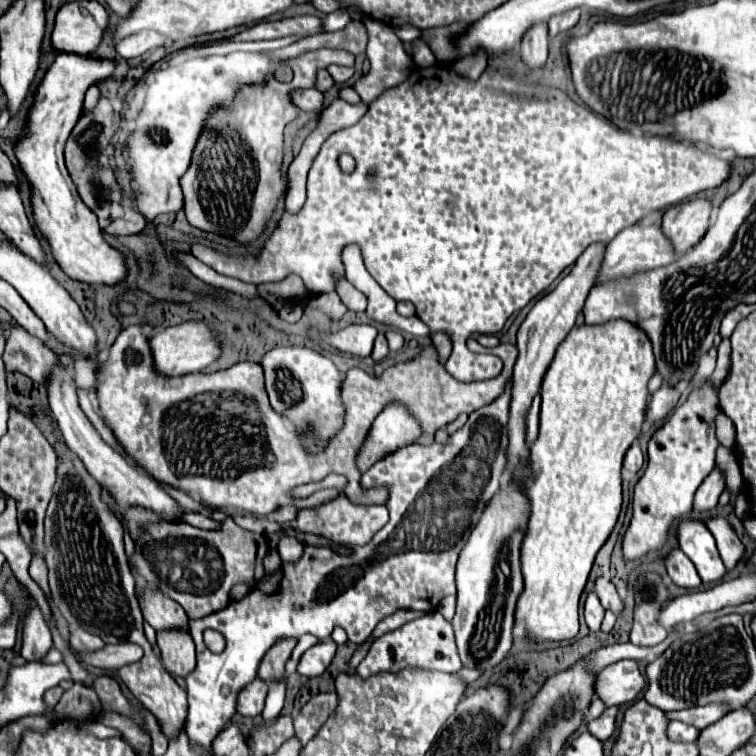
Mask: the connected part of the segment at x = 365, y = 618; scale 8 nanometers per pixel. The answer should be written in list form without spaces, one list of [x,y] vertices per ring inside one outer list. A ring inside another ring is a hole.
[[[507,384],[507,390],[503,392],[503,396],[499,396],[493,404],[483,406],[481,410],[475,410],[473,414],[469,414],[467,424],[465,424],[459,432],[455,432],[455,434],[451,436],[451,440],[449,440],[447,446],[441,446],[441,444],[437,444],[437,442],[433,442],[431,446],[405,446],[405,448],[397,450],[395,456],[387,456],[385,460],[375,462],[375,464],[363,474],[363,478],[361,478],[363,488],[387,486],[387,488],[391,490],[389,500],[387,500],[387,508],[389,508],[391,520],[387,522],[387,526],[385,526],[381,532],[375,534],[375,538],[373,538],[369,544],[365,544],[365,546],[353,546],[353,556],[339,556],[339,554],[335,554],[335,552],[329,550],[329,548],[305,546],[305,554],[303,554],[303,558],[301,558],[299,562],[295,562],[295,564],[281,564],[281,568],[279,568],[275,574],[271,574],[271,578],[269,578],[267,582],[259,582],[243,600],[231,602],[227,608],[223,608],[223,610],[219,610],[219,612],[213,612],[213,614],[209,614],[209,616],[205,616],[205,618],[189,620],[191,636],[193,636],[195,646],[197,646],[197,666],[195,666],[195,672],[191,672],[191,674],[185,678],[185,684],[187,684],[187,702],[189,702],[187,720],[185,720],[185,732],[187,732],[187,736],[191,738],[193,744],[203,746],[203,748],[211,754],[211,742],[213,742],[215,736],[229,724],[231,716],[237,712],[237,710],[235,710],[235,704],[237,704],[237,694],[239,694],[239,690],[241,690],[243,686],[247,686],[247,684],[257,676],[257,666],[259,666],[261,658],[265,656],[265,652],[267,652],[279,638],[289,638],[289,636],[301,638],[303,634],[309,632],[309,634],[313,634],[313,636],[319,636],[319,640],[325,640],[325,638],[331,636],[333,628],[339,626],[339,628],[343,628],[343,630],[347,632],[347,636],[349,636],[351,642],[363,644],[363,642],[369,638],[369,634],[373,632],[373,628],[377,626],[377,622],[381,622],[385,616],[389,616],[389,614],[393,614],[393,612],[397,612],[397,610],[423,610],[423,612],[433,612],[445,596],[455,594],[455,564],[457,564],[457,556],[459,556],[463,544],[467,542],[467,536],[471,534],[471,528],[477,524],[477,520],[479,520],[479,516],[481,516],[481,512],[483,512],[483,506],[485,506],[485,504],[491,500],[491,496],[499,490],[499,476],[503,474],[505,464],[507,464],[505,450],[507,450],[509,388],[511,388],[511,384]],[[207,628],[215,628],[215,630],[219,630],[219,632],[225,636],[227,646],[225,646],[225,650],[223,650],[221,654],[213,654],[213,652],[207,650],[207,646],[205,646],[205,642],[203,642],[203,630],[207,630]]]

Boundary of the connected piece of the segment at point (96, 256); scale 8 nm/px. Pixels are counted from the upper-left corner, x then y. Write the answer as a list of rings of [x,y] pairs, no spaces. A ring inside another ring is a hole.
[[[57,54],[53,64],[47,68],[41,84],[37,86],[37,92],[33,96],[33,106],[27,116],[27,124],[23,128],[23,136],[15,142],[15,156],[17,156],[19,168],[31,186],[31,208],[33,208],[35,226],[47,238],[53,258],[57,260],[61,270],[69,278],[87,282],[87,284],[115,284],[115,282],[123,280],[123,276],[127,274],[127,268],[125,268],[125,260],[123,260],[121,252],[117,252],[115,248],[111,248],[105,242],[103,232],[97,224],[97,216],[79,198],[75,184],[65,168],[63,148],[65,148],[65,142],[67,142],[73,126],[77,124],[85,90],[93,82],[107,78],[113,72],[113,68],[115,68],[115,62],[111,62],[111,60],[97,60],[97,58],[87,58],[87,56],[79,56],[79,54]]]

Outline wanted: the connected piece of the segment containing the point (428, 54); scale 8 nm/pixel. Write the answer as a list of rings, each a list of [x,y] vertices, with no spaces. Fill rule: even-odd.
[[[413,40],[413,48],[415,48],[415,54],[413,54],[413,62],[417,64],[417,66],[431,66],[431,64],[435,64],[435,56],[433,56],[433,52],[429,50],[429,46],[425,46],[425,44],[419,44],[419,40]]]

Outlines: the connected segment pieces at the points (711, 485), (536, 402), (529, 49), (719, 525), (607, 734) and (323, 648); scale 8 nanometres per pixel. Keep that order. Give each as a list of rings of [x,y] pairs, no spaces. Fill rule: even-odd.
[[[715,468],[705,480],[703,484],[699,486],[697,494],[695,494],[695,504],[693,508],[699,510],[699,512],[705,512],[705,510],[711,510],[717,506],[717,500],[721,496],[721,492],[725,490],[725,474]]]
[[[537,394],[534,397],[531,404],[531,410],[529,410],[529,416],[527,416],[527,444],[531,446],[533,440],[537,440],[537,434],[539,434],[539,414],[541,406],[541,396]]]
[[[533,24],[521,38],[521,56],[529,68],[539,68],[547,60],[547,24]]]
[[[715,516],[715,518],[707,518],[705,520],[709,532],[713,534],[715,542],[717,542],[717,550],[721,554],[721,560],[723,564],[731,570],[743,556],[743,544],[741,540],[737,538],[735,530],[731,528],[731,524],[723,518],[723,516]]]
[[[611,706],[599,718],[589,720],[587,730],[599,740],[607,740],[615,734],[615,716],[617,716],[617,706]]]
[[[333,640],[329,642],[319,642],[315,644],[315,648],[309,648],[301,660],[299,660],[299,666],[297,666],[297,672],[301,676],[307,676],[307,678],[313,678],[313,676],[321,676],[327,666],[331,664],[333,656],[335,656],[335,648],[337,644]]]

